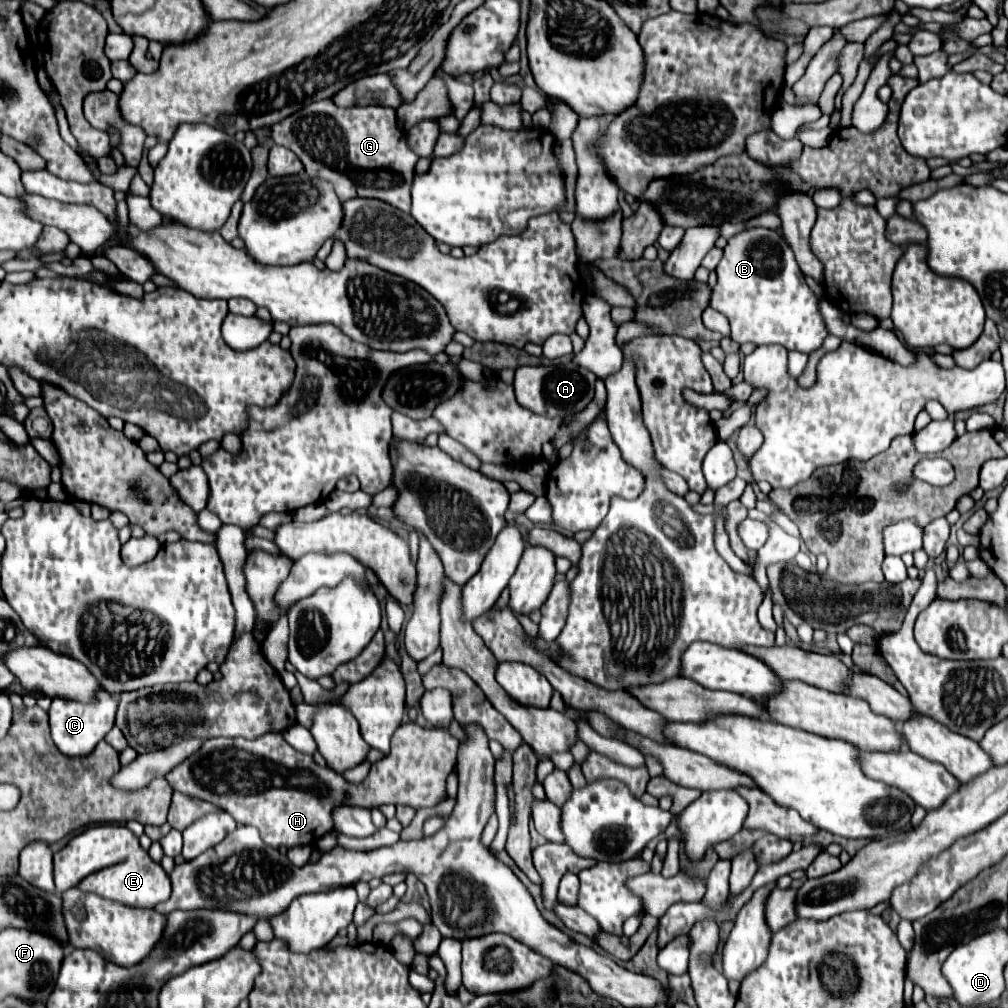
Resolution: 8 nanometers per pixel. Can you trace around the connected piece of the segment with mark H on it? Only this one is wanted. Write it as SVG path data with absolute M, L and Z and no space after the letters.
M408 722L398 726L392 738L390 754L372 764L370 774L362 784L350 784L340 774L330 768L320 768L312 756L294 750L282 734L270 732L256 740L246 738L210 738L202 744L198 754L190 754L186 762L180 762L166 774L166 782L170 782L172 790L182 794L206 800L226 810L238 824L250 824L260 830L262 840L268 846L294 848L300 844L316 844L324 834L334 830L332 810L340 804L352 804L362 808L376 808L380 804L406 804L412 808L434 808L442 802L446 794L446 778L456 766L458 740L444 730L428 730L416 722Z

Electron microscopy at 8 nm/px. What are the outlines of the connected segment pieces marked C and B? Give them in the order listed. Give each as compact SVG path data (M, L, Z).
M102 690L98 694L98 702L94 706L86 706L84 702L66 702L66 698L54 698L50 706L50 728L52 728L52 740L56 748L66 756L84 756L94 750L94 746L104 740L104 736L114 726L118 702L112 694Z
M750 228L728 240L724 256L716 266L718 282L710 306L728 316L732 340L738 344L780 344L786 350L810 354L828 336L818 312L818 298L804 282L794 252L776 230Z

